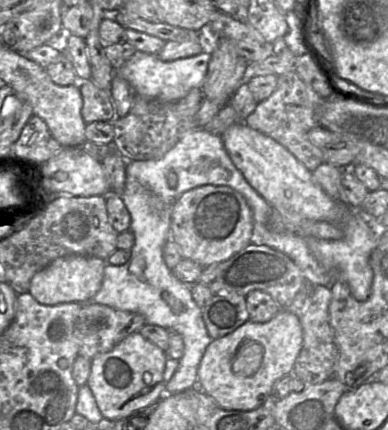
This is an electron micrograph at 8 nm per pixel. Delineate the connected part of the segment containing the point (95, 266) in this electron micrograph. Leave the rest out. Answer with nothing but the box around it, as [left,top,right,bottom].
[28,255,106,306]

